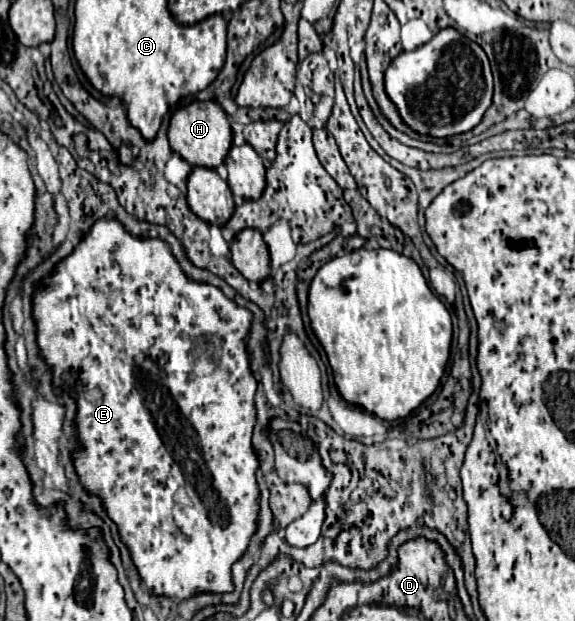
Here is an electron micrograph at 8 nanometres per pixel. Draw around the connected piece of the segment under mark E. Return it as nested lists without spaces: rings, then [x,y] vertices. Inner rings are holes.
[[[113,218],[97,220],[93,228],[87,232],[87,236],[81,240],[81,244],[73,250],[73,254],[67,256],[57,266],[57,272],[45,278],[43,284],[45,288],[37,288],[33,298],[37,342],[43,350],[47,364],[53,368],[53,378],[61,378],[63,386],[77,398],[77,428],[79,428],[79,444],[83,448],[77,450],[73,458],[75,458],[75,470],[81,476],[83,486],[89,492],[99,494],[103,498],[105,508],[111,520],[119,526],[119,534],[123,536],[123,542],[131,550],[131,558],[143,578],[143,584],[147,584],[149,590],[175,600],[189,598],[195,592],[231,592],[233,590],[231,564],[239,560],[247,550],[249,536],[257,528],[255,518],[259,508],[257,506],[259,488],[255,482],[255,470],[259,468],[259,458],[255,456],[251,446],[251,434],[255,426],[253,396],[257,390],[257,380],[251,374],[249,354],[245,350],[245,338],[251,326],[251,312],[239,308],[233,300],[225,298],[225,294],[219,288],[211,284],[191,282],[183,274],[169,246],[163,240],[135,238]],[[197,482],[209,482],[209,488],[205,488],[205,492],[199,492],[203,488],[195,486]],[[181,486],[189,496],[187,504],[181,504],[175,498]]]

